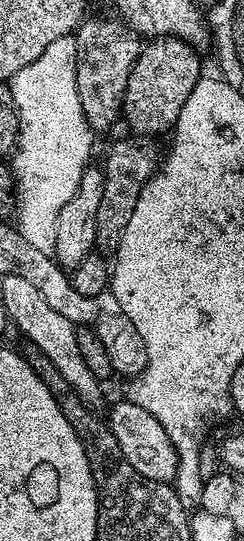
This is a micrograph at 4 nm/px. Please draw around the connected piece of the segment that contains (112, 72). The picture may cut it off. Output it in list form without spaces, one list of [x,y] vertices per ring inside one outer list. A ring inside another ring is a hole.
[[[85,17],[74,34],[78,100],[82,100],[82,112],[93,131],[110,129],[116,118],[118,122],[126,84],[142,49],[141,39],[123,21],[112,18]]]

